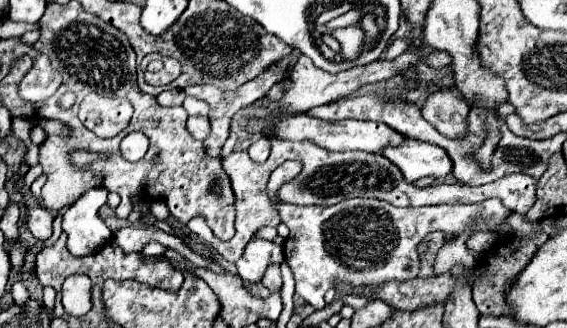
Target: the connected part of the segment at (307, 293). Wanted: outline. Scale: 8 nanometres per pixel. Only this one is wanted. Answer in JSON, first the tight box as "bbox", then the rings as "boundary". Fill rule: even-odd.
{"bbox":[269,161,511,309],"boundary":[[[285,161],[283,165],[279,165],[269,179],[269,197],[279,207],[281,221],[291,229],[283,245],[283,251],[285,251],[285,261],[295,277],[295,293],[307,299],[309,305],[313,305],[315,309],[323,309],[325,291],[333,287],[333,281],[349,281],[353,287],[361,287],[361,285],[373,287],[373,285],[383,285],[385,281],[391,281],[391,279],[405,281],[405,279],[417,277],[419,273],[417,245],[431,231],[443,231],[443,233],[453,233],[453,235],[461,235],[465,227],[471,227],[473,233],[497,231],[501,221],[511,213],[509,209],[501,205],[497,197],[485,199],[481,205],[429,205],[429,207],[395,207],[387,201],[365,199],[365,197],[345,199],[331,207],[317,207],[317,205],[297,207],[297,205],[285,205],[277,201],[277,189],[285,181],[291,181],[299,171],[301,167],[297,167],[295,161]]]}

